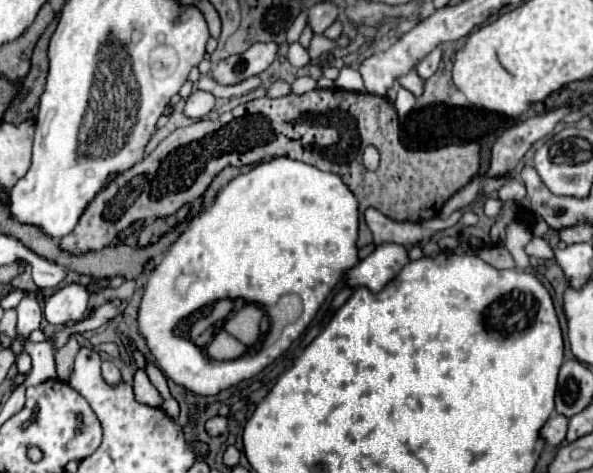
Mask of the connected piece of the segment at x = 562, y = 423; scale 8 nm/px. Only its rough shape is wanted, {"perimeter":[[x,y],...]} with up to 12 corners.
{"perimeter":[[556,412],[540,430],[546,444],[558,448],[566,438],[568,418]]}

